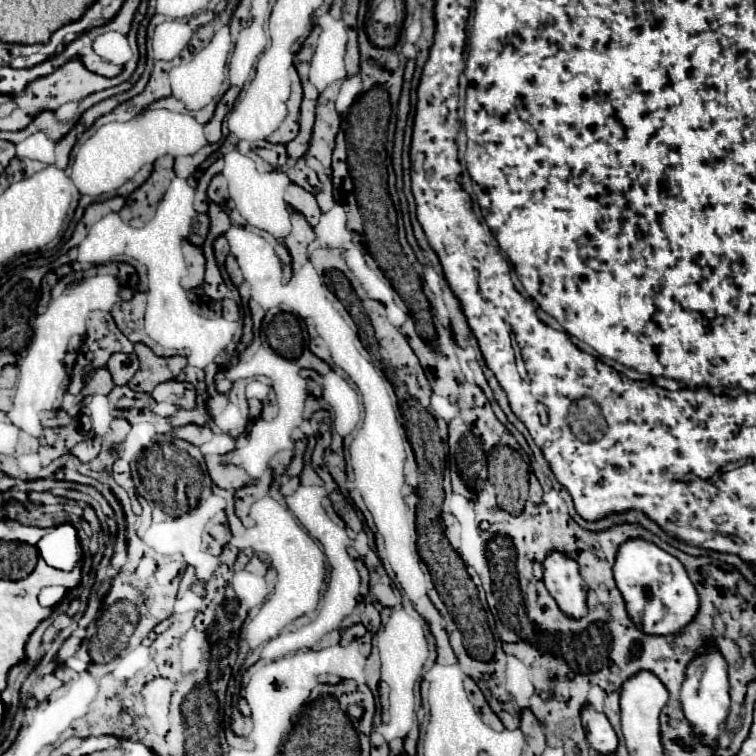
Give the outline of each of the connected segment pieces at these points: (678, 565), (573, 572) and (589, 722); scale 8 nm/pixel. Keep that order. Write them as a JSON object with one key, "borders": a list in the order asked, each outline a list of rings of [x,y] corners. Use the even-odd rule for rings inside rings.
{"borders":[[[[630,538],[618,546],[614,562],[614,578],[618,590],[626,600],[626,608],[634,624],[650,634],[678,632],[682,624],[694,618],[698,612],[698,594],[690,582],[682,562],[644,538]]],[[[550,552],[544,566],[544,586],[556,600],[562,612],[570,618],[586,614],[586,590],[580,576],[580,566],[576,560],[568,558],[564,552]]],[[[586,704],[582,708],[582,726],[586,730],[586,738],[590,746],[600,754],[610,754],[614,748],[618,748],[618,738],[614,728],[610,726],[604,712],[596,710],[592,704]]]]}

